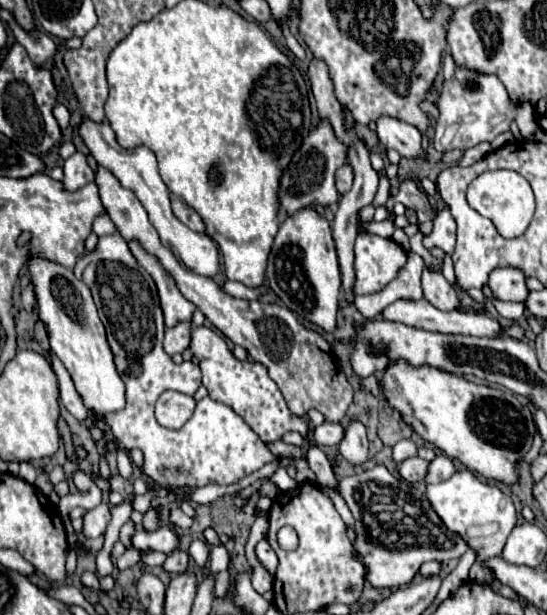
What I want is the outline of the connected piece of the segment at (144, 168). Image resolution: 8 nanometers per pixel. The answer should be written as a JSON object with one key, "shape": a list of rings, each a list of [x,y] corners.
{"shape":[[[83,119],[79,133],[81,133],[85,145],[89,147],[91,155],[95,157],[95,161],[101,167],[109,169],[119,179],[119,183],[125,189],[131,189],[137,195],[137,199],[141,201],[141,205],[145,207],[145,211],[149,215],[151,225],[157,229],[161,241],[169,243],[169,249],[173,251],[173,255],[179,257],[179,261],[187,269],[191,269],[193,273],[199,273],[199,275],[205,275],[205,277],[215,277],[217,271],[219,271],[219,251],[217,251],[213,239],[207,233],[195,233],[195,231],[191,231],[187,225],[183,225],[173,215],[171,205],[169,205],[169,189],[165,187],[165,183],[159,177],[157,159],[155,159],[153,151],[149,151],[147,147],[141,147],[141,149],[123,149],[117,143],[115,133],[113,133],[113,129],[109,127],[107,121],[93,123],[93,121]]]}

